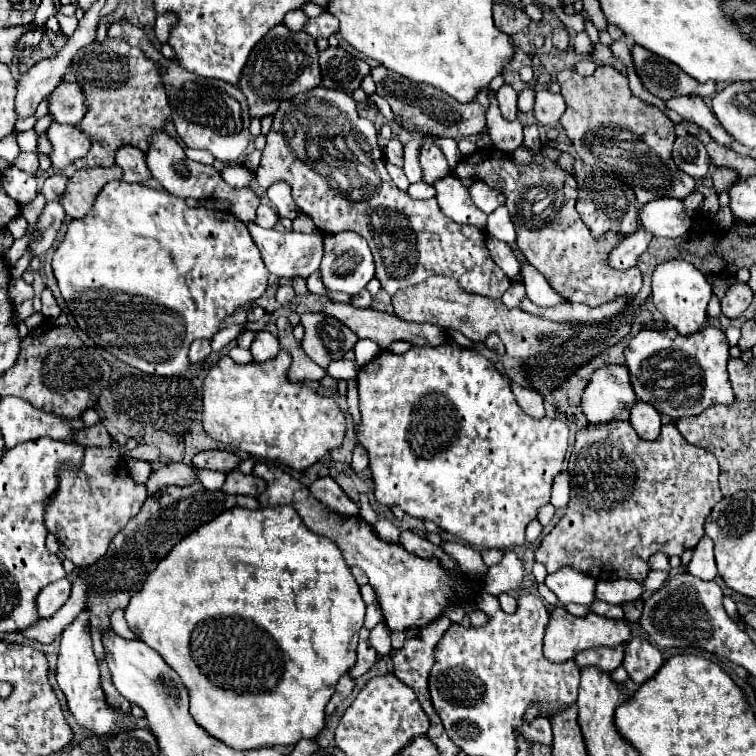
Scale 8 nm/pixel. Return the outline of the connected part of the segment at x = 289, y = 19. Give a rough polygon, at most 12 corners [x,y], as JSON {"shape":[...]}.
{"shape":[[301,10],[289,12],[283,24],[299,32],[307,24]]}

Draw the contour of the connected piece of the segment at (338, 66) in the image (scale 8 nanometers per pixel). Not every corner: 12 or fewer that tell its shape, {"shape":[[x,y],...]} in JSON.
{"shape":[[339,46],[319,56],[323,86],[359,88],[371,70]]}

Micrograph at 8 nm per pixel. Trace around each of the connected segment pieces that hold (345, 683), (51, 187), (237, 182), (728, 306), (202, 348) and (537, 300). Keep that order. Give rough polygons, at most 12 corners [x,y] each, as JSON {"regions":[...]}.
{"regions":[[[349,674],[339,678],[337,690],[329,700],[327,716],[335,712],[341,700],[351,694],[355,682]],[[53,174],[45,180],[45,202],[59,200],[67,188],[67,176]],[[223,168],[219,174],[235,188],[249,186],[253,172],[243,168]],[[735,280],[721,300],[723,316],[735,320],[753,300],[751,288]],[[195,340],[189,360],[199,362],[211,354],[211,340]],[[529,262],[521,266],[527,296],[537,306],[565,302]]]}

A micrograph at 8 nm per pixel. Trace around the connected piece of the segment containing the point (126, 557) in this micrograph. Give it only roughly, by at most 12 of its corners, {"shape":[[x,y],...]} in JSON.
{"shape":[[199,482],[167,486],[89,566],[87,610],[111,708],[115,690],[101,644],[125,608],[171,548],[235,496]]}

